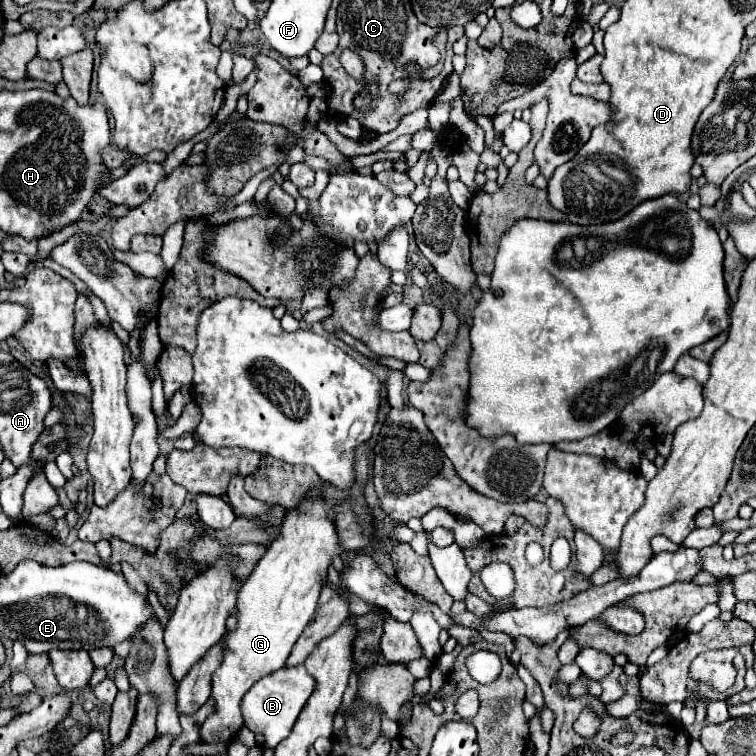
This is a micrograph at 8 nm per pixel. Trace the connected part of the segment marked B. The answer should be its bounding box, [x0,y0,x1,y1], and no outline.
[242,666,314,748]

